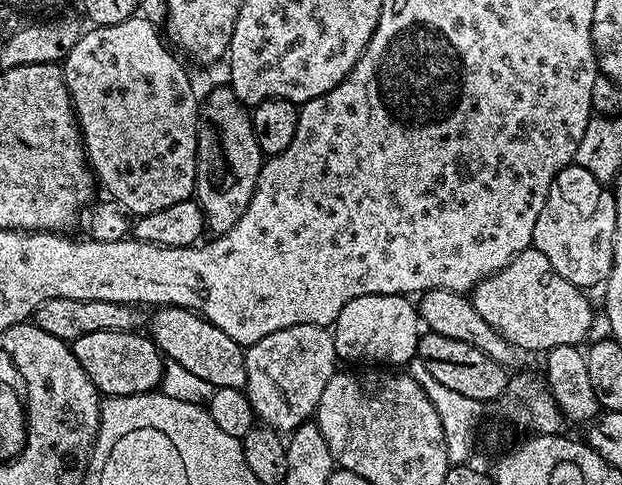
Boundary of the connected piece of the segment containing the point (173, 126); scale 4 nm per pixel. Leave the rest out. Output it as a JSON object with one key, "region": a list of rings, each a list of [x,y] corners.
{"region":[[[142,16],[121,20],[121,24],[95,26],[81,35],[77,40],[77,44],[73,44],[73,48],[61,63],[63,79],[75,109],[75,118],[79,121],[79,132],[83,136],[83,146],[87,150],[87,160],[91,163],[91,169],[98,185],[102,189],[104,186],[111,193],[108,194],[110,201],[119,203],[131,216],[157,212],[160,208],[170,208],[173,204],[181,204],[181,200],[190,198],[195,193],[197,148],[199,147],[199,108],[201,102],[198,97],[195,99],[195,90],[191,87],[191,78],[187,75],[186,68],[174,58],[176,55],[173,53],[172,47],[165,41],[164,35],[163,38],[159,35],[159,30],[160,27],[156,23],[145,20]]]}

